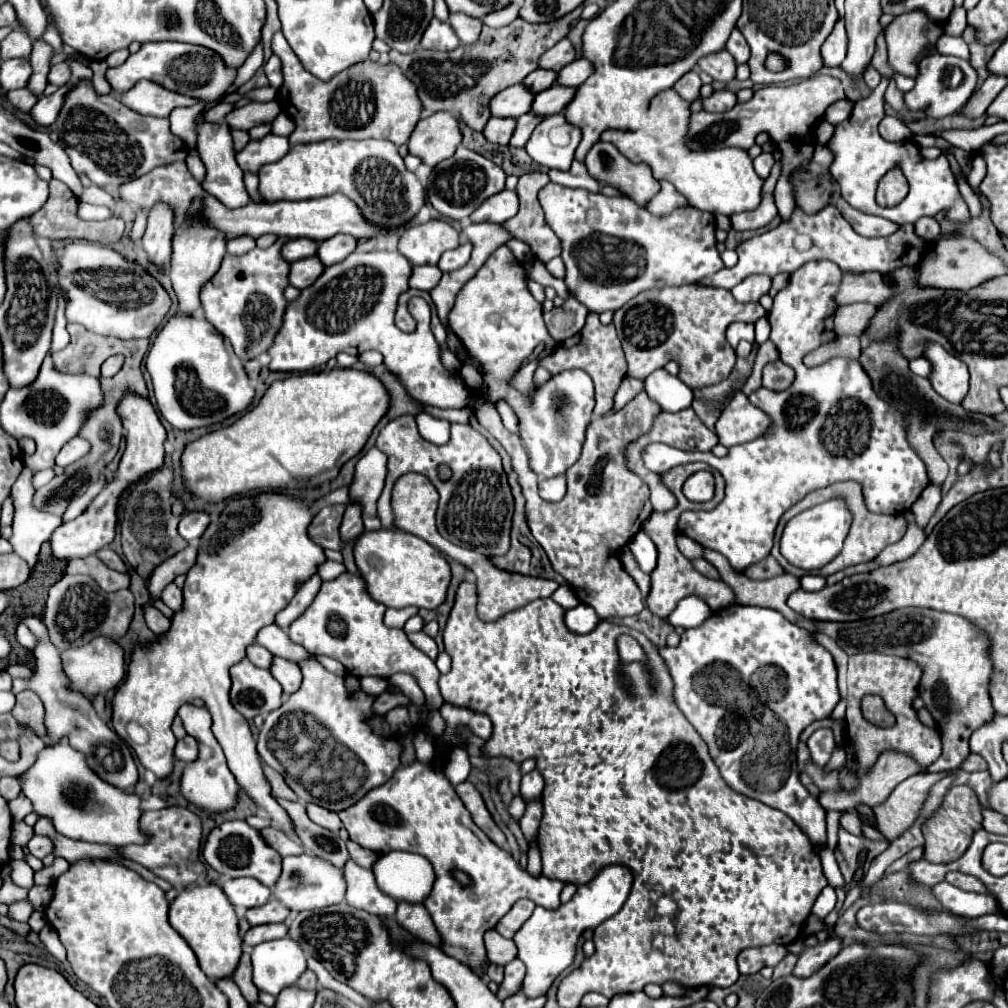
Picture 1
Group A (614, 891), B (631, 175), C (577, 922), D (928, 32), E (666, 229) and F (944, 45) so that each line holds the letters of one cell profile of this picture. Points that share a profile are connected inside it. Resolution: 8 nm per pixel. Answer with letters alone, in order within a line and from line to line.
A C
B
D
E
F

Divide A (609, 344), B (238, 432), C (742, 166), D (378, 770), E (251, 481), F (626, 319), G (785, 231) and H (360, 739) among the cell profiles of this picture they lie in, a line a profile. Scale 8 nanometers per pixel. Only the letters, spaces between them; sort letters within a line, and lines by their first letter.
A
B E
C
D H
F
G

